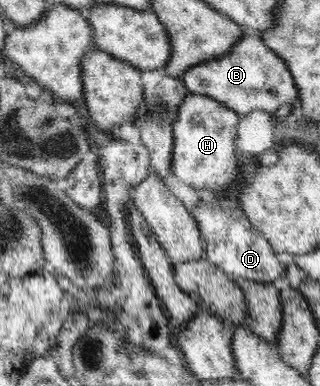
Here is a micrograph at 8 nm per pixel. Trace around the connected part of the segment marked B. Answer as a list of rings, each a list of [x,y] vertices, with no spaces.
[[[242,27],[242,32],[241,41],[235,43],[229,53],[187,69],[181,75],[181,80],[190,93],[212,97],[240,116],[261,109],[270,113],[273,120],[277,119],[275,115],[281,105],[288,105],[291,109],[299,105],[299,90],[295,86],[295,78],[285,60],[263,42],[257,30]]]

